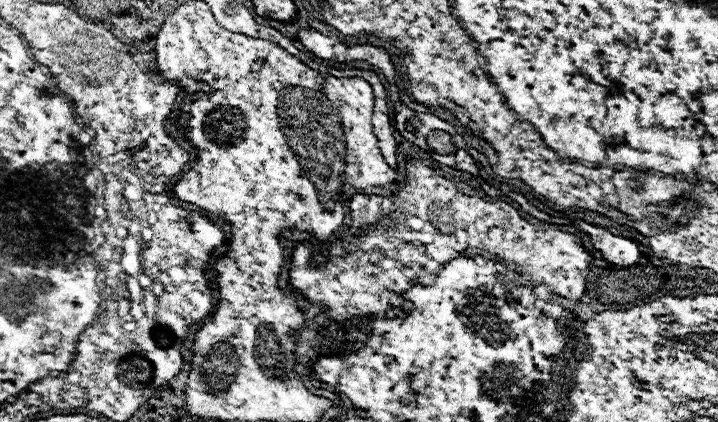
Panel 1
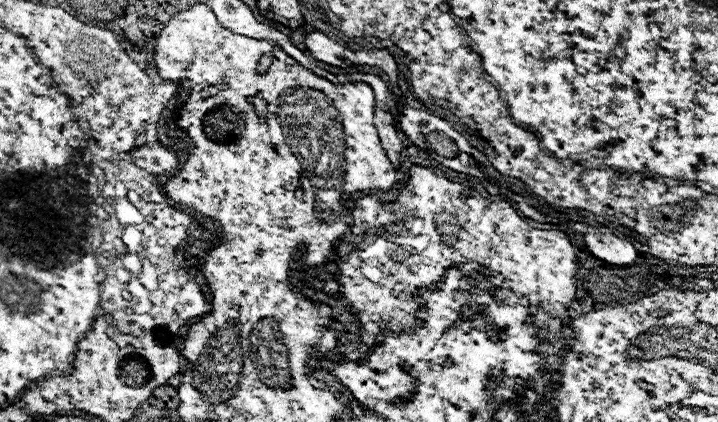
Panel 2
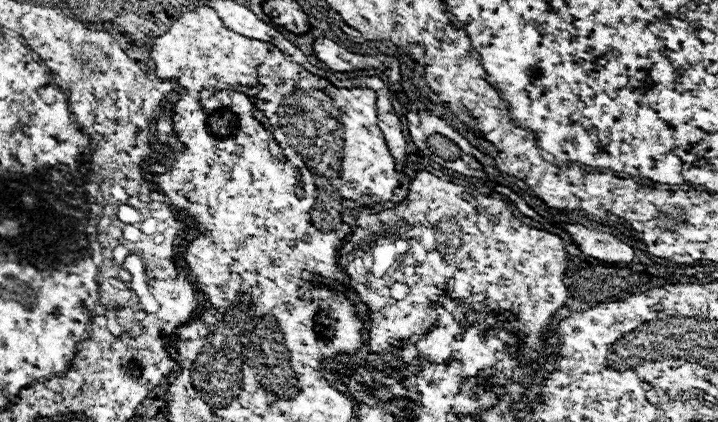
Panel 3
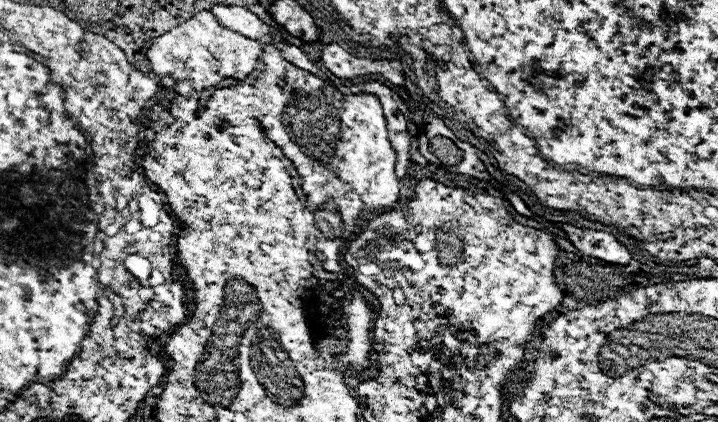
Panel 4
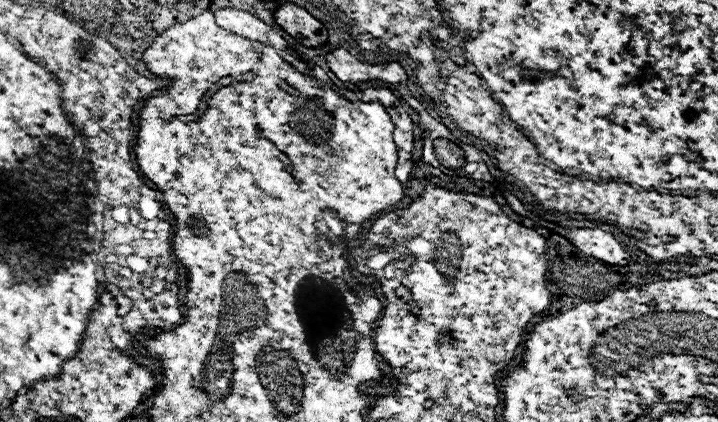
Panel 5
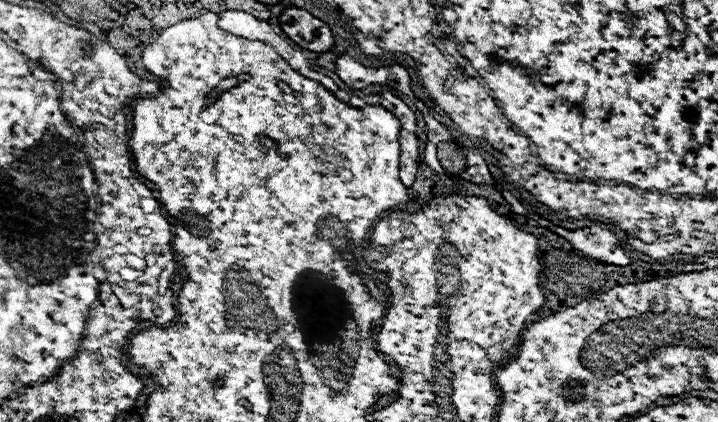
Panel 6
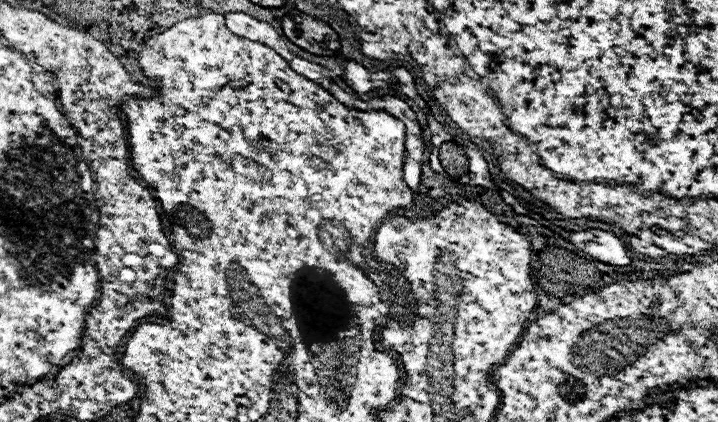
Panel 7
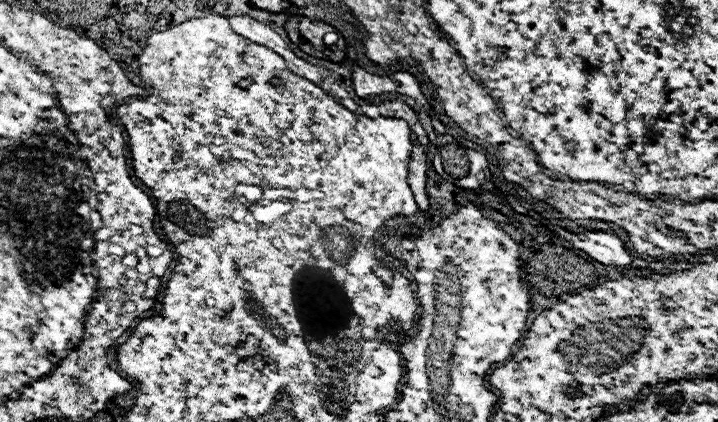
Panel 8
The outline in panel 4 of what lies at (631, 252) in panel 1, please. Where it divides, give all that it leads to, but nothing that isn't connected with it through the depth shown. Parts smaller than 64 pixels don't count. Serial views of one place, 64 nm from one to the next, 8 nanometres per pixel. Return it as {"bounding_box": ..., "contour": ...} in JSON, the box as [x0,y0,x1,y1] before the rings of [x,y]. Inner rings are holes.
{"bounding_box":[558,224,632,264],"contour":[[[558,224],[566,232],[566,238],[586,256],[600,258],[612,264],[628,264],[632,254],[610,232],[598,232],[590,228],[576,228],[572,224]]]}

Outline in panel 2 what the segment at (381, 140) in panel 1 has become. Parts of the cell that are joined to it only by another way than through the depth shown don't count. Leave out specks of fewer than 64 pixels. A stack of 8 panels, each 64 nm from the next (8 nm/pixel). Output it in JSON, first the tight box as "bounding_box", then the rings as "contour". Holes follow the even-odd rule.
{"bounding_box":[378,128,402,168],"contour":[[[390,128],[390,132],[386,134],[378,134],[382,140],[382,146],[386,148],[386,154],[390,158],[390,162],[398,168],[400,166],[400,152],[402,152],[402,142],[398,140],[398,132],[396,128]]]}

